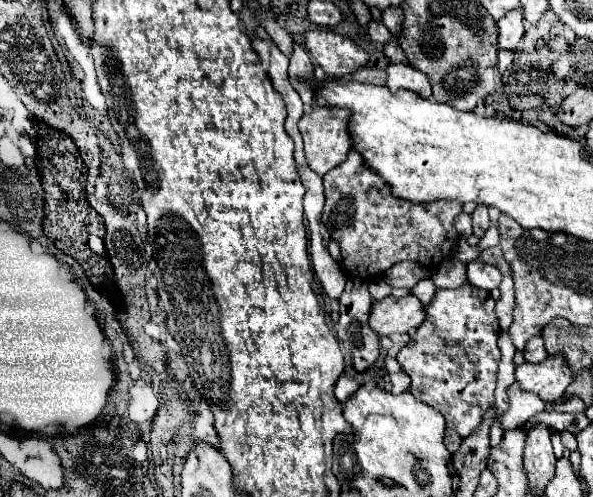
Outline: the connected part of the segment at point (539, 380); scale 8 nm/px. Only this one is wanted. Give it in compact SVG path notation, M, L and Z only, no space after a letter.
M547 358L541 364L523 362L515 366L515 382L521 390L537 394L543 402L557 402L573 382L573 372L561 358Z

